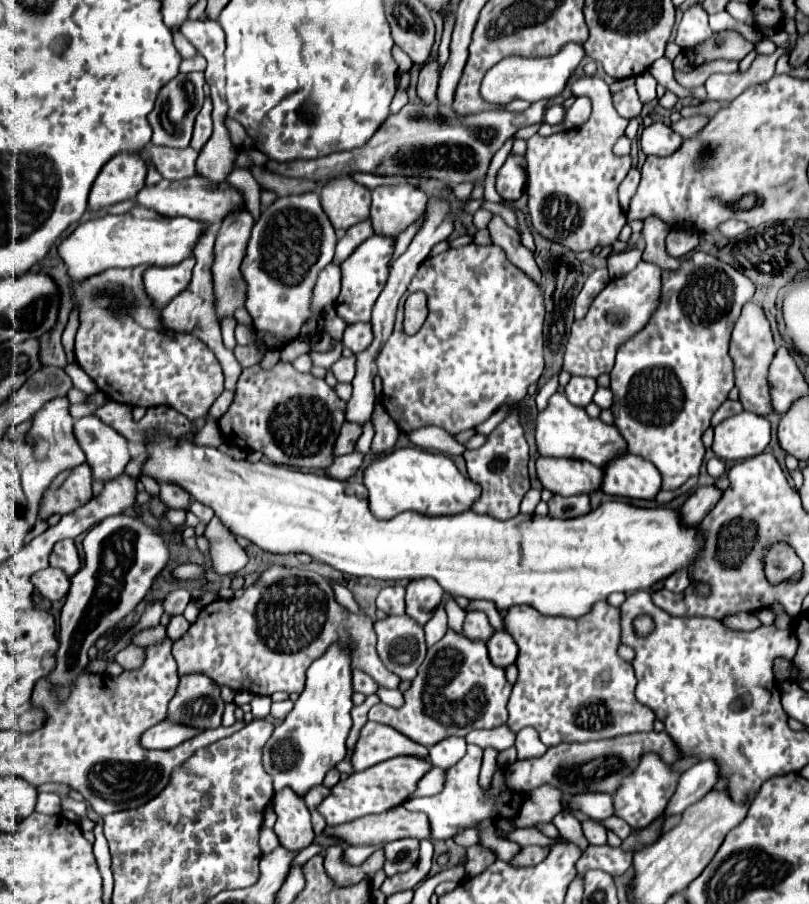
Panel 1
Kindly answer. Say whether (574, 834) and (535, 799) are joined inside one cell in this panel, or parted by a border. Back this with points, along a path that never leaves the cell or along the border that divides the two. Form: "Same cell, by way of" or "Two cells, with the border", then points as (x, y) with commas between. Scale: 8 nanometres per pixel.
Two cells, with the border (552, 823), (555, 816), (558, 813), (562, 812), (563, 809)

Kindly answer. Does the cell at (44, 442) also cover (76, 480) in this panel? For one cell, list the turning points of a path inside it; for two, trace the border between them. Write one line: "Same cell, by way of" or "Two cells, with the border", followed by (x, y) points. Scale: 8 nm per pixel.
Two cells, with the border (42, 501), (46, 490), (55, 480), (55, 477), (59, 476), (59, 473), (71, 471), (71, 469), (77, 468), (86, 461)

